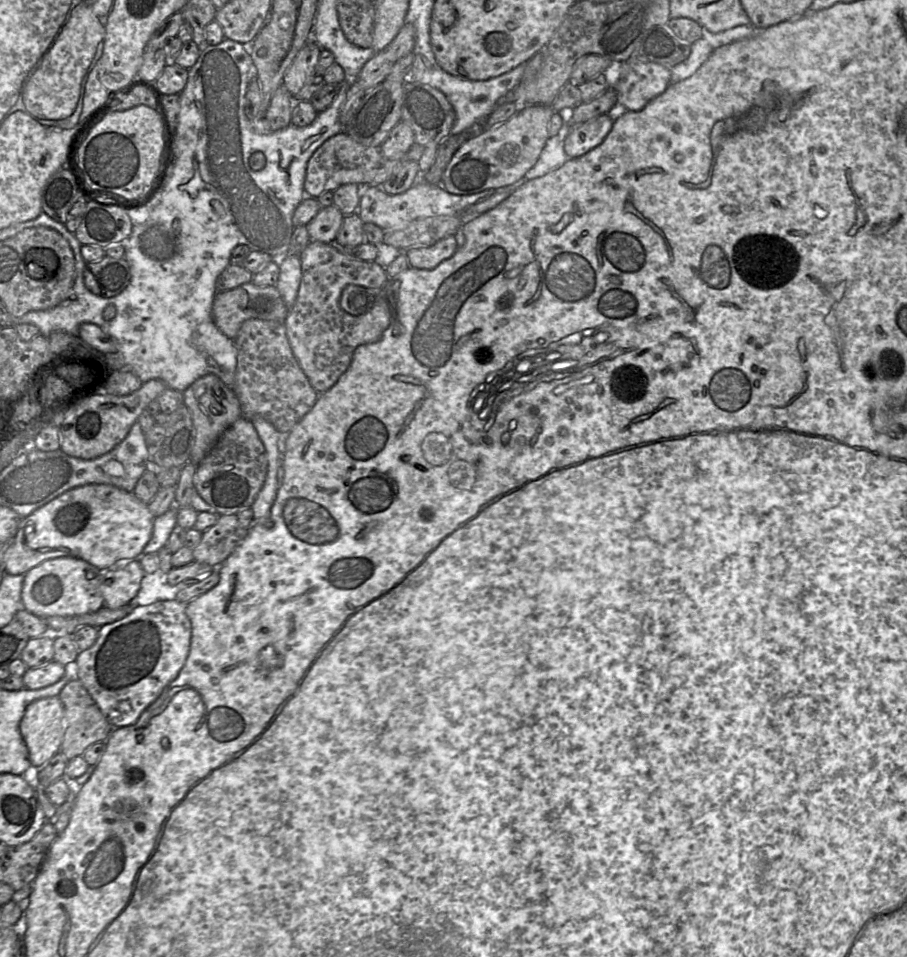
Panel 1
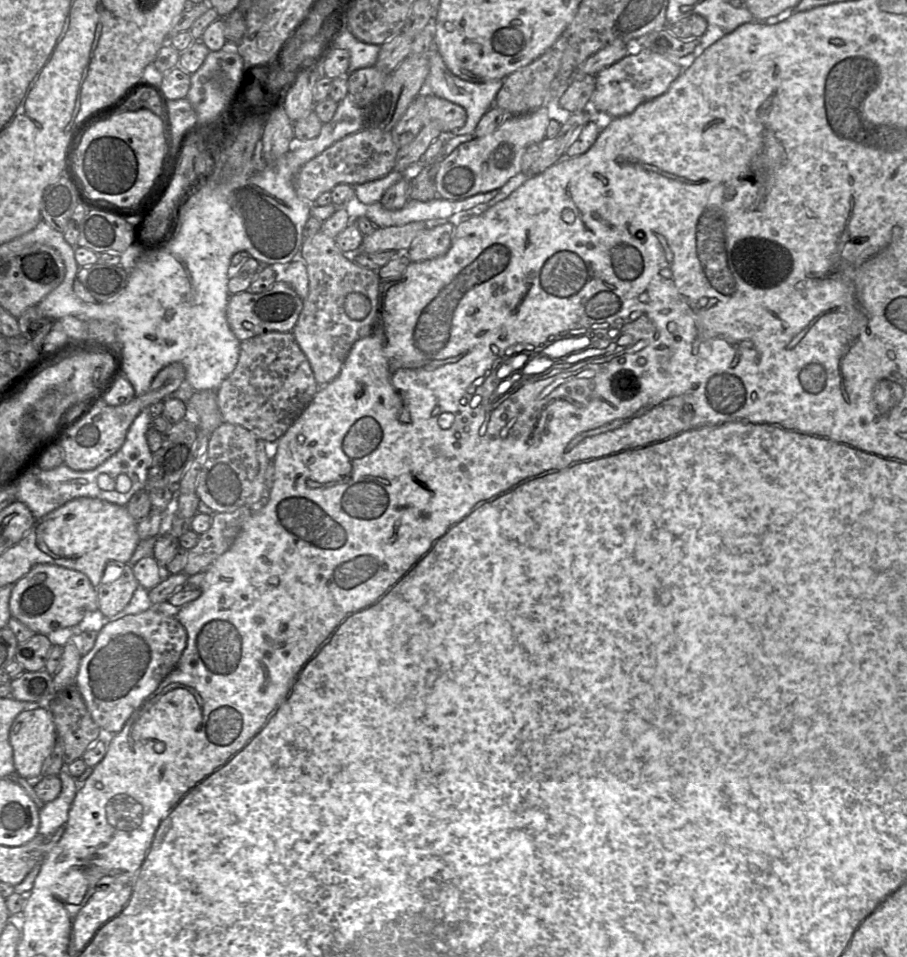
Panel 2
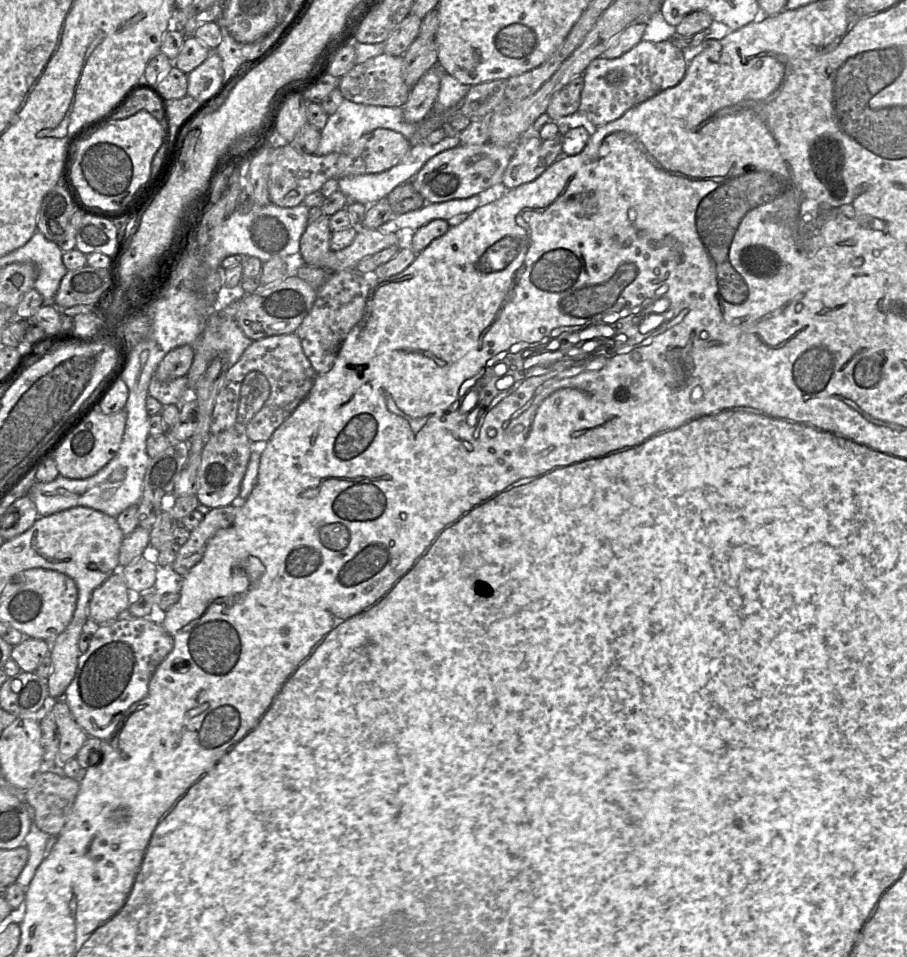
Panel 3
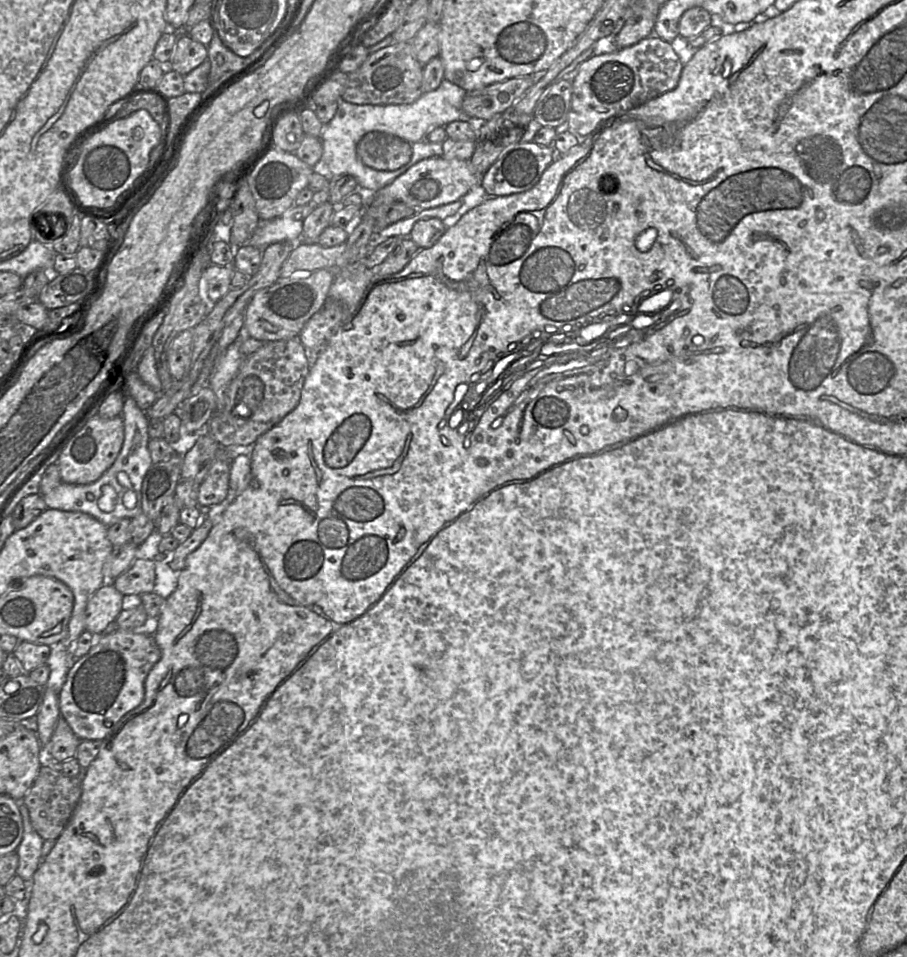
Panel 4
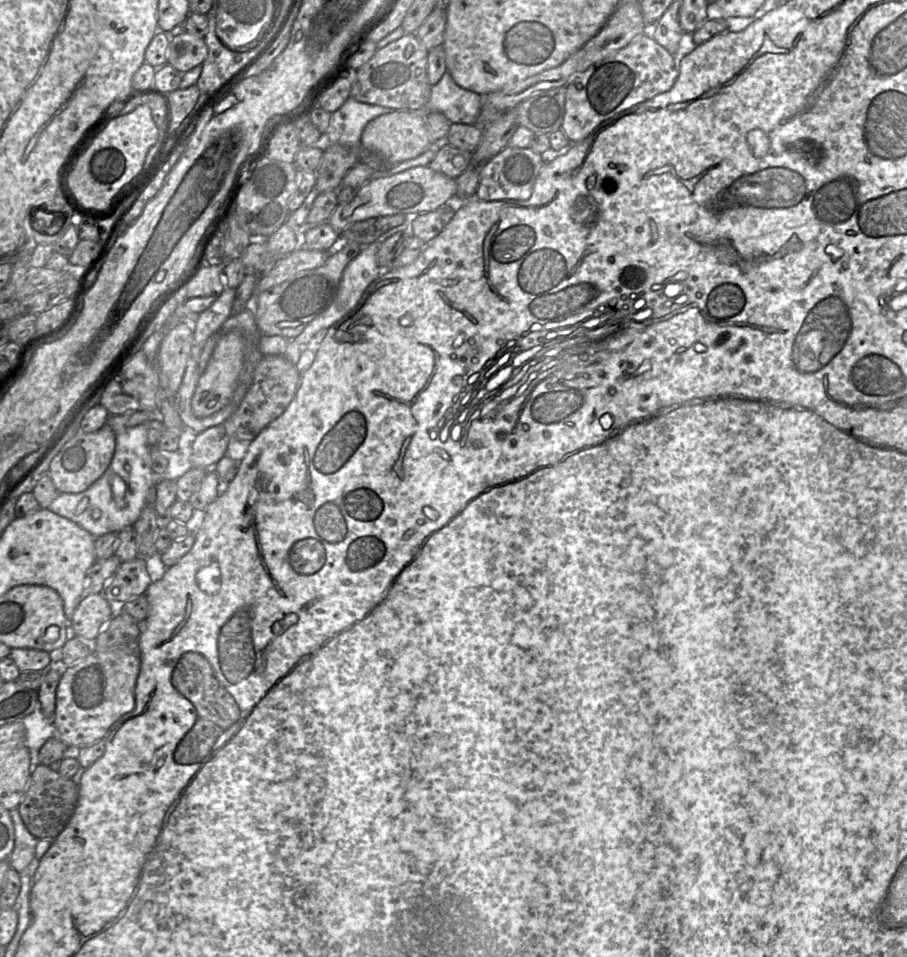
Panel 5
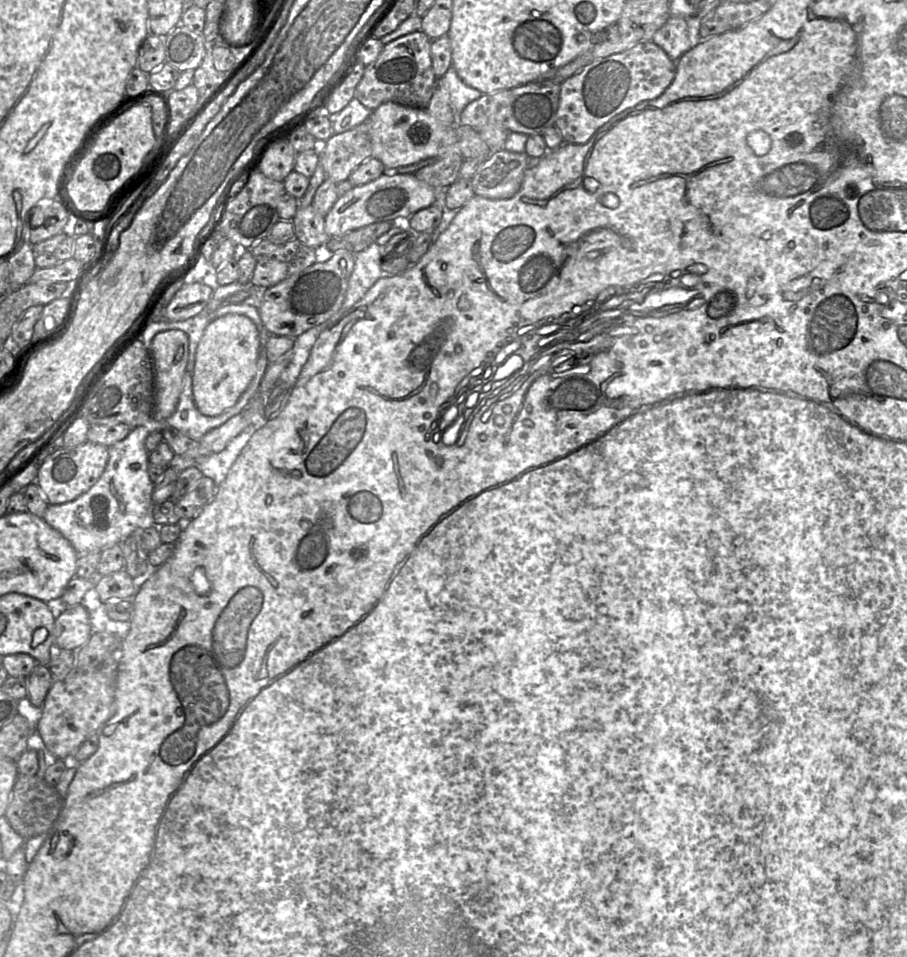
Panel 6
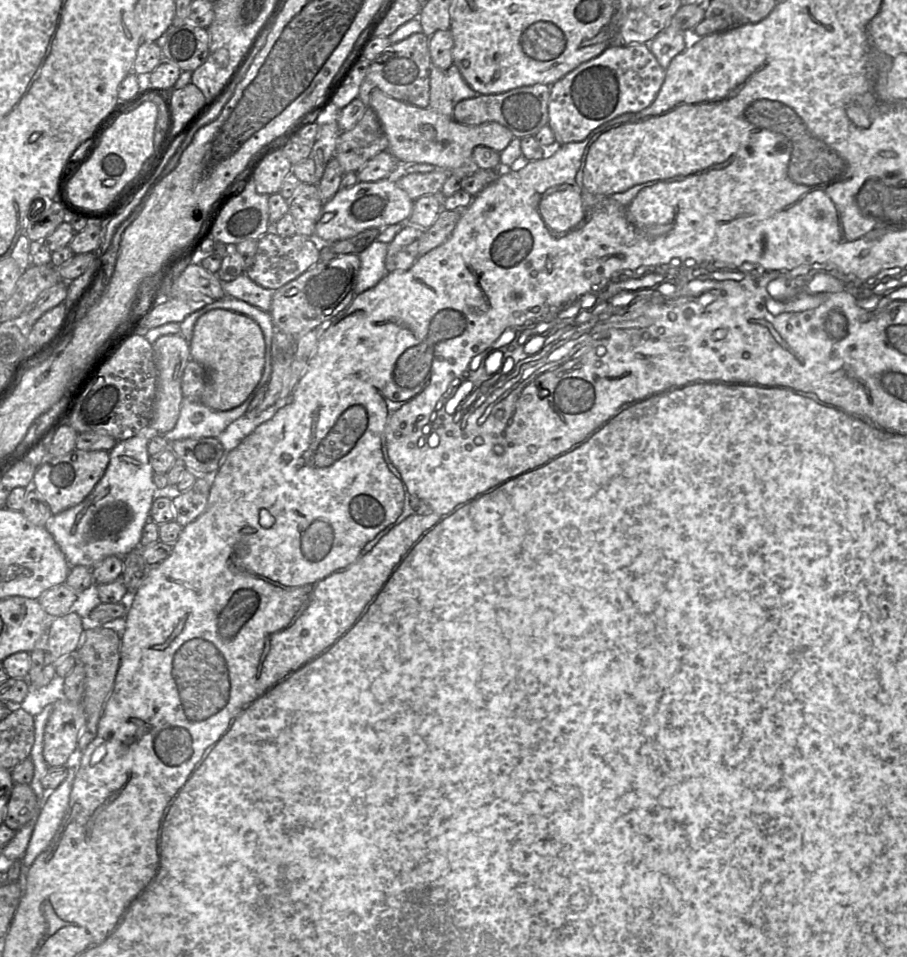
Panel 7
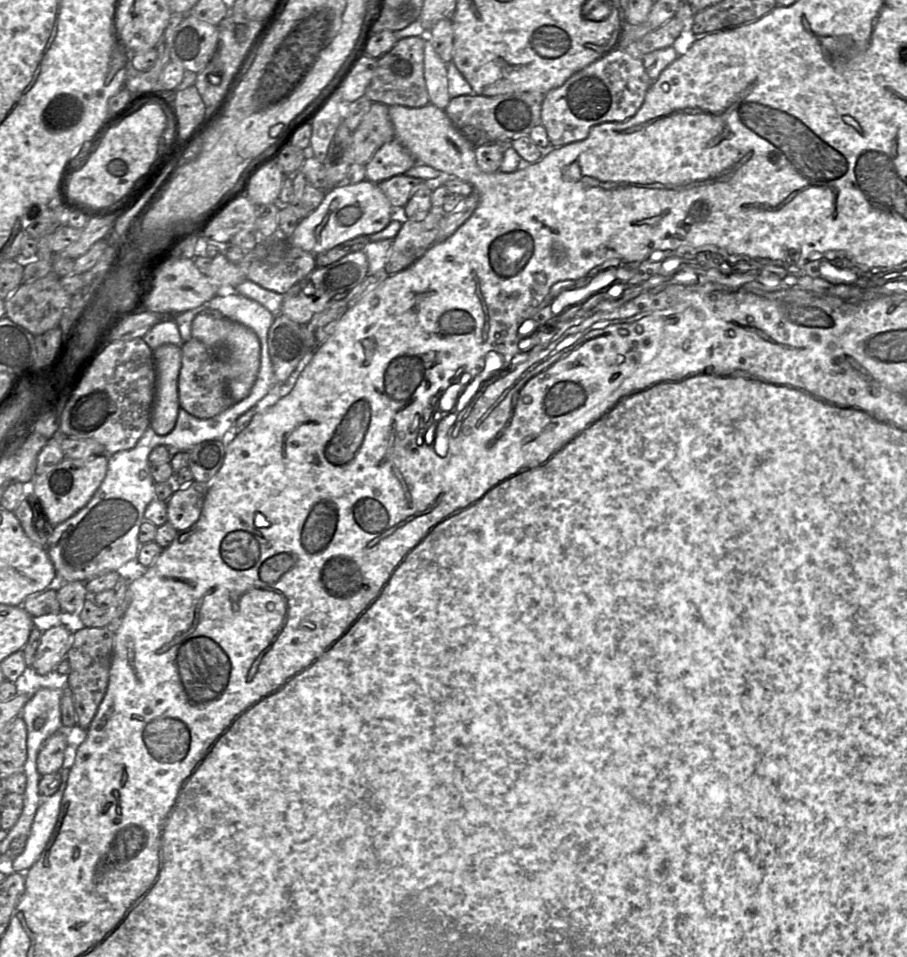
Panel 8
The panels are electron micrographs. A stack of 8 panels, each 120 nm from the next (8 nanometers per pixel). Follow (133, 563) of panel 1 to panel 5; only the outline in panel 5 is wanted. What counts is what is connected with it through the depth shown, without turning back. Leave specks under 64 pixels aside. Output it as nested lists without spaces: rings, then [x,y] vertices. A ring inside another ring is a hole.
[[[102,593],[87,595],[75,609],[69,622],[70,632],[95,641],[101,630],[113,618],[110,601]]]

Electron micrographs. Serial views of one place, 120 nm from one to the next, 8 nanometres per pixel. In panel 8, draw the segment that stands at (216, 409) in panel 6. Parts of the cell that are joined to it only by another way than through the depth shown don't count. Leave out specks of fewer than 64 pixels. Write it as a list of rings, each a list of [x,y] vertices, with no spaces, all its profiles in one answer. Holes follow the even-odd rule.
[[[203,311],[193,319],[191,335],[213,351],[217,347],[227,347],[229,360],[225,364],[225,378],[228,392],[234,403],[247,397],[260,368],[260,342],[256,333],[249,327],[232,321],[217,311]]]

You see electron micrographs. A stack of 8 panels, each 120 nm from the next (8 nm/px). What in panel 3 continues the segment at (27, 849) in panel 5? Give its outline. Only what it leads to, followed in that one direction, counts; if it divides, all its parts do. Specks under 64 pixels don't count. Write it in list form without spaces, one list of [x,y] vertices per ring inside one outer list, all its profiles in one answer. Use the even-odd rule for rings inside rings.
[[[25,803],[25,809],[31,821],[31,826],[28,834],[24,838],[24,846],[29,851],[28,861],[19,875],[16,883],[22,888],[27,889],[30,885],[37,868],[44,860],[44,851],[46,843],[51,835],[41,831],[35,823],[35,813],[32,806]]]

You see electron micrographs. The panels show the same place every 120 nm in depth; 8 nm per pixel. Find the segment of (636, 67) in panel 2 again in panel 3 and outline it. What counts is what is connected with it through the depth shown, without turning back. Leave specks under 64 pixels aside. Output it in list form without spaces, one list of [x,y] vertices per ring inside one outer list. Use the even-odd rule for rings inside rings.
[[[641,40],[618,58],[607,59],[600,56],[591,61],[583,73],[584,85],[578,113],[588,119],[591,127],[614,121],[627,110],[680,83],[687,65],[683,51],[671,41]]]

